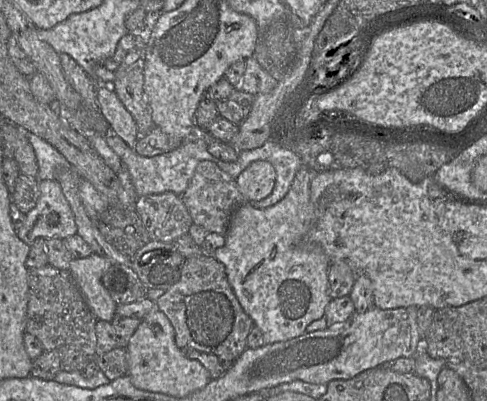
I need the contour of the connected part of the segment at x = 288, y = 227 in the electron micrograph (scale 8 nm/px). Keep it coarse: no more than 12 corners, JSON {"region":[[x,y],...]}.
{"region":[[302,166],[271,207],[240,206],[224,265],[264,345],[307,333],[332,300]]}

